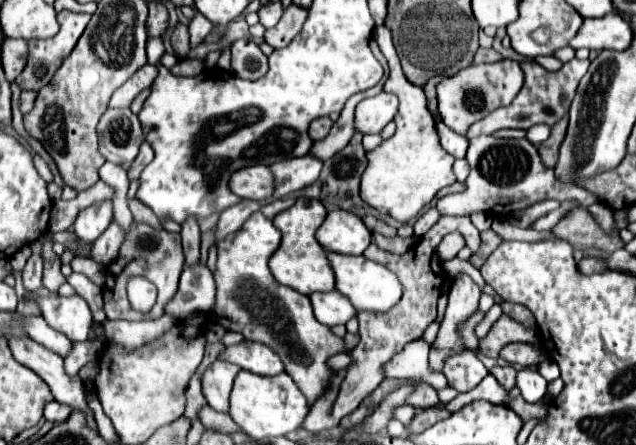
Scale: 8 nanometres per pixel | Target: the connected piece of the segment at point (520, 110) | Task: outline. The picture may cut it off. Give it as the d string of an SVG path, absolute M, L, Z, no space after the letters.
M574 58L574 60L566 62L558 72L548 72L546 68L542 68L534 60L524 60L520 66L522 66L526 78L524 78L524 86L518 92L518 96L514 98L514 102L508 108L498 108L494 112L490 112L484 120L472 124L468 128L468 132L466 132L468 140L472 140L472 138L476 138L480 134L494 134L496 130L502 130L502 128L528 130L534 124L550 124L552 126L554 122L558 122L568 112L568 106L570 106L570 102L574 98L578 82L586 74L586 70L590 66L590 60Z

